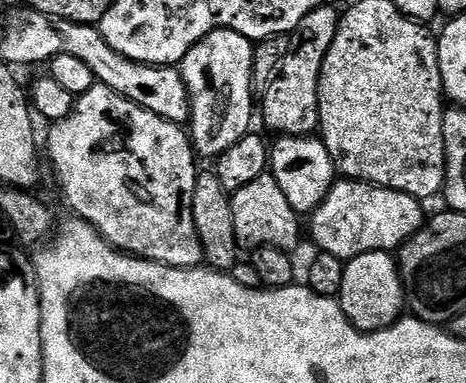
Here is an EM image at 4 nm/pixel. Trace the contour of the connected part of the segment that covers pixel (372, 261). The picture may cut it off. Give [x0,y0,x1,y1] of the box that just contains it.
[340,250,406,331]

